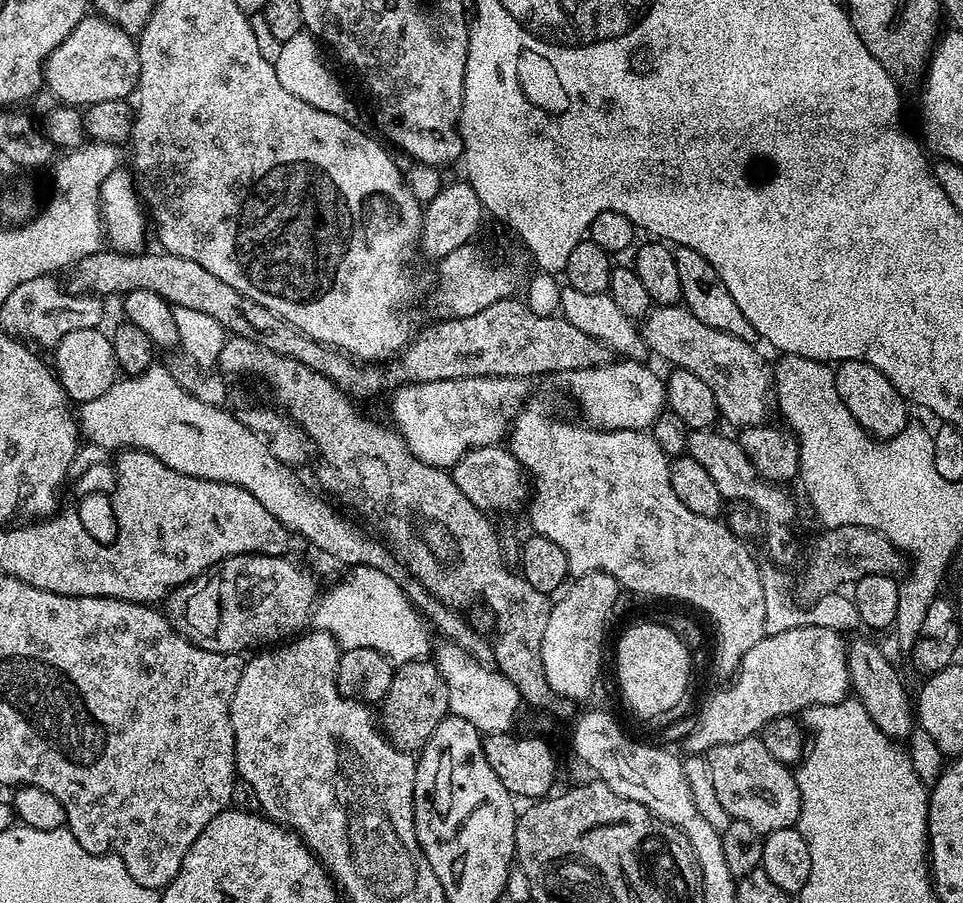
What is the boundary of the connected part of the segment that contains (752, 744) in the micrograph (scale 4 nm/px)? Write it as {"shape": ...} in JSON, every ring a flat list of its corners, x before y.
{"shape":[[759,735,747,736,738,742,716,744,706,754,710,774,714,778,714,791,722,806,726,806,726,814,733,820,741,820,754,826,761,834,787,832,795,829,800,822,800,791,796,785,796,777,789,765,778,762,770,750,766,750,763,739]]}

